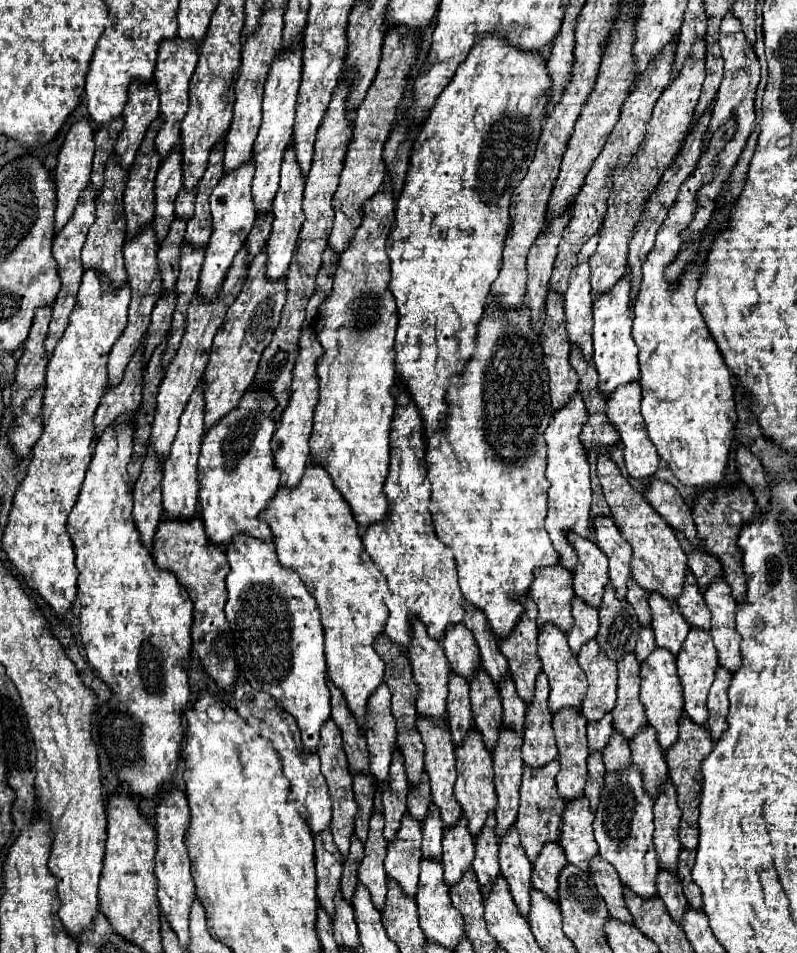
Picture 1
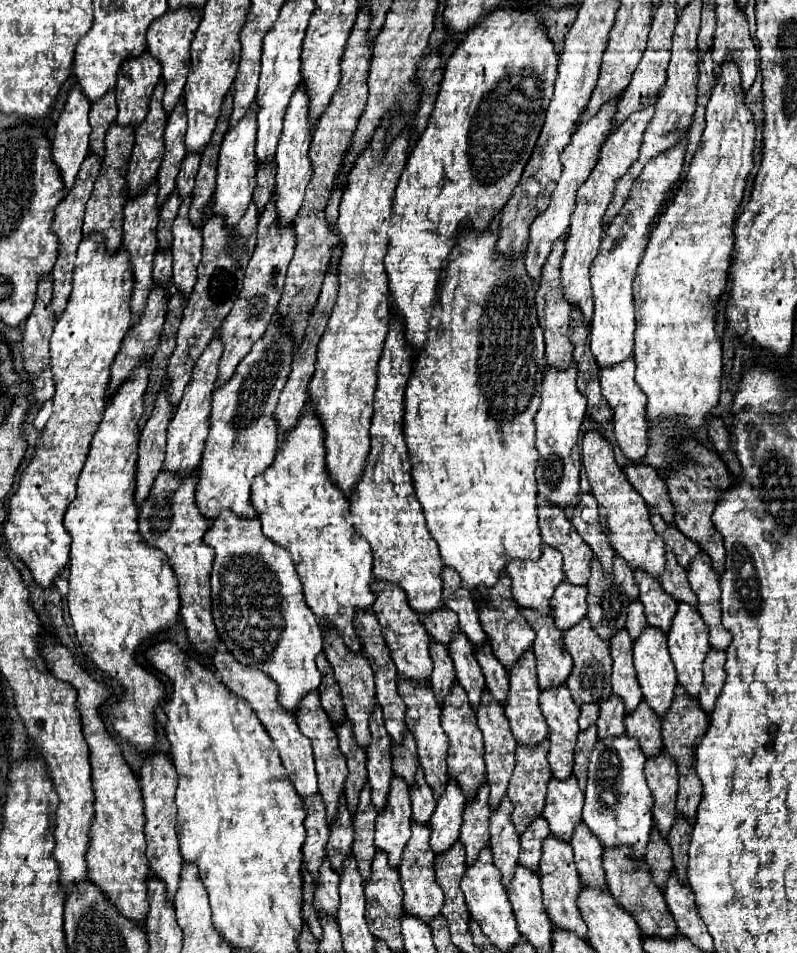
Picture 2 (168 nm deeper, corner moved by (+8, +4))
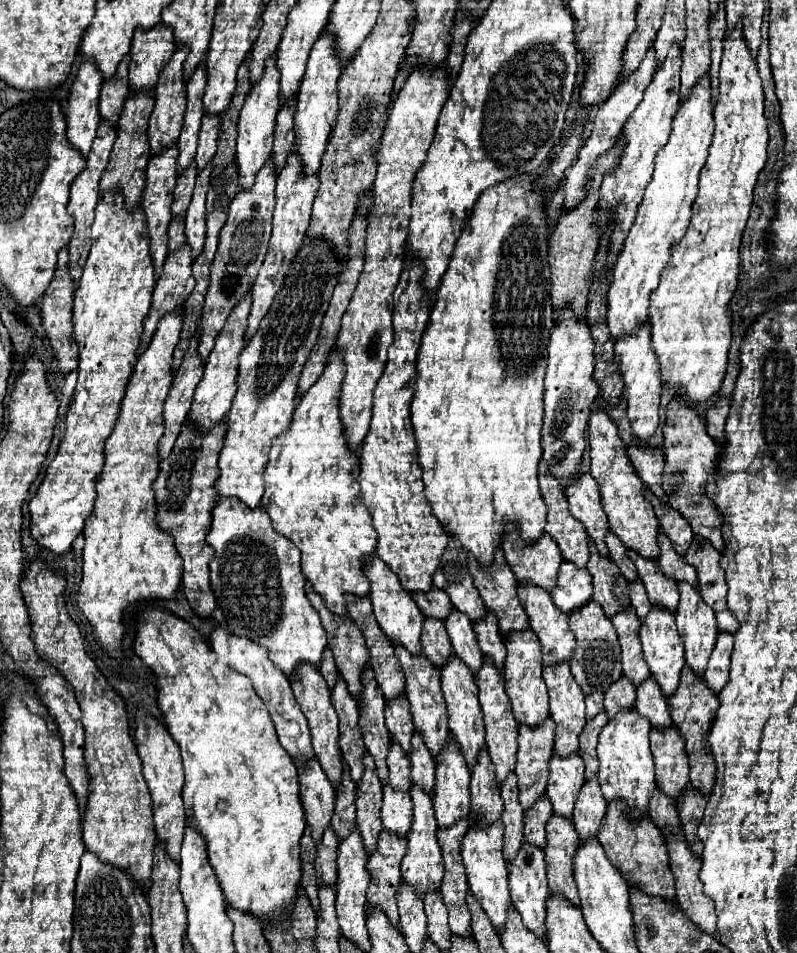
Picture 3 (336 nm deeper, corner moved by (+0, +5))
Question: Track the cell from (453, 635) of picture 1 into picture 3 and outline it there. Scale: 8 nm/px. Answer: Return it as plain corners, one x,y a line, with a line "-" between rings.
431,589
431,591
427,591
427,593
413,593
411,597
415,597
415,603
417,603
417,607
421,609
421,613
425,615
425,617
435,617
435,619
445,619
447,615
449,615
449,611
451,611
451,601
447,599
447,595
443,593
443,591
439,591
439,589

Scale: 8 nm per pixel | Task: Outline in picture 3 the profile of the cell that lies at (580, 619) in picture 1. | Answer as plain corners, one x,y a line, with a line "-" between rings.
563,561
559,569
555,591
551,591
555,605
563,613
571,613
573,609
585,605
591,599
591,593
593,593
591,573
587,569
575,567
569,561

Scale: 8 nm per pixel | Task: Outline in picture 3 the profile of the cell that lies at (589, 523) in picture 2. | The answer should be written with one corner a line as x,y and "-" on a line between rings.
583,473
571,485
565,487
565,495
569,499
571,515
585,525
585,529
587,529
589,537
595,541
597,549
603,555
607,555
605,535
609,531
609,521
607,521
607,515
601,505
597,481
589,473

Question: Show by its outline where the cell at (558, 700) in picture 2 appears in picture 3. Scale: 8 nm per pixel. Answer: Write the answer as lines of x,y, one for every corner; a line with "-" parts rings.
557,663
555,667
545,667
543,669
543,677
549,689
549,713
557,725
555,729
555,755
571,755
577,751
579,747
579,733
583,731
587,719
585,719
585,703
583,703
583,691
581,687
575,683
571,671
569,671
569,663

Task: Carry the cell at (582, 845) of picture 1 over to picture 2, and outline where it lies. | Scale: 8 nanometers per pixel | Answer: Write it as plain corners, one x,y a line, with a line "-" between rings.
569,776
567,780
551,778
547,794
543,818
549,822
551,834
557,840
571,842
577,824
581,824
583,808
583,792
579,790
575,776

